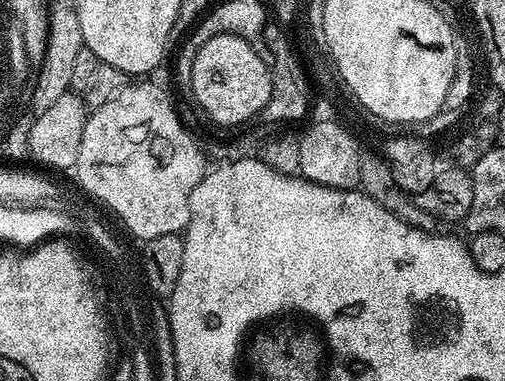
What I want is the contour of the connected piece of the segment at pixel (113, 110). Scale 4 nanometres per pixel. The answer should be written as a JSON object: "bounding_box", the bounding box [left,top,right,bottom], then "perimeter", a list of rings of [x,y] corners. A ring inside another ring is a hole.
{"bounding_box":[76,81,208,241],"perimeter":[[[138,81],[135,85],[129,85],[123,88],[118,94],[112,96],[106,104],[100,105],[98,108],[91,110],[86,117],[84,125],[84,137],[80,141],[80,153],[78,154],[78,162],[76,164],[76,172],[78,171],[78,179],[82,182],[82,187],[94,199],[99,199],[103,203],[103,208],[112,210],[118,214],[118,219],[135,235],[139,241],[147,239],[155,239],[156,237],[164,237],[165,235],[177,235],[185,232],[188,221],[190,220],[190,194],[192,189],[196,189],[196,185],[200,185],[200,181],[206,176],[208,164],[206,164],[206,155],[202,152],[202,147],[196,140],[190,136],[188,128],[182,124],[182,119],[178,116],[178,111],[174,108],[174,103],[170,100],[170,95],[162,87],[157,87],[154,83],[146,83],[150,81]]]}

